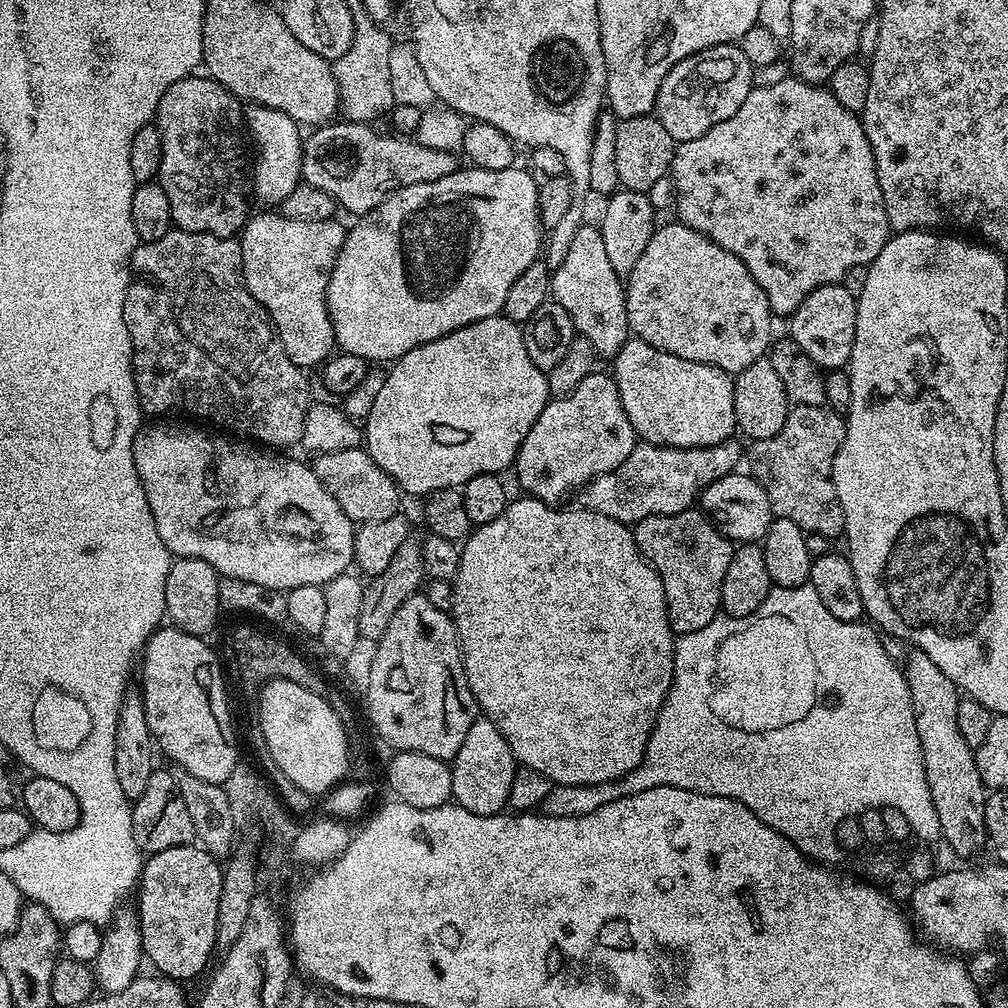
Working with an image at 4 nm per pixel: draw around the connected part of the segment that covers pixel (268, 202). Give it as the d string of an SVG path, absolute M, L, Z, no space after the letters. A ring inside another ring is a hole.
M253 103L246 112L246 128L250 133L251 143L253 140L260 151L260 157L257 160L255 157L254 171L250 176L255 199L257 196L264 206L279 206L302 183L300 171L304 145L301 125L294 118L290 118L290 114L282 114L282 110Z

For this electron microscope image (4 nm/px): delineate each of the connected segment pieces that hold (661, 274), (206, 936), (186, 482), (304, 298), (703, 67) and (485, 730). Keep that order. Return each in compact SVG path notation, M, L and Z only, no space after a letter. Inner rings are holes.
M661 223L646 245L638 266L626 278L626 314L631 335L650 346L690 362L702 362L735 374L746 370L750 362L765 359L774 339L774 313L762 286L754 282L750 270L742 266L730 250L722 250L710 238L690 230L690 226Z
M195 843L174 846L170 850L153 852L143 861L141 878L138 882L140 892L140 933L147 963L153 964L162 977L187 982L192 980L208 964L212 952L217 951L216 931L218 930L218 894L222 894L224 874L217 857Z
M188 424L147 425L134 438L132 457L140 485L146 490L158 538L162 538L173 557L198 558L210 562L221 577L258 582L258 586L276 588L282 593L298 586L323 586L345 575L354 564L354 521L318 482L311 467L287 460L287 455L236 440L211 436Z
M260 210L239 233L242 246L244 284L250 294L268 311L268 319L290 358L305 370L323 365L336 348L328 317L328 283L334 262L344 245L345 225L333 218L306 222L286 218L276 210Z
M719 44L693 56L687 56L682 62L673 66L670 74L666 74L658 90L654 115L662 122L662 126L666 126L673 140L683 142L698 138L706 134L706 130L718 126L718 122L726 122L726 118L733 116L738 106L746 102L746 98L753 90L752 71L752 63L748 61L746 54L742 54L742 50L736 44Z
M477 718L462 741L458 754L450 762L452 770L452 800L470 814L498 816L508 808L510 782L518 767L516 755L494 722Z

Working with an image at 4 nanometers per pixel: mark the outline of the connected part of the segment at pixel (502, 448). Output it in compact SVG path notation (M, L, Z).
M503 314L491 316L482 318L473 324L467 324L464 328L454 330L437 340L420 344L395 361L387 369L382 382L382 390L374 401L367 420L363 421L362 440L370 458L374 458L374 462L378 462L378 466L382 466L382 470L386 470L386 474L390 474L390 478L396 483L401 493L408 495L409 492L412 496L427 498L433 492L459 489L466 482L470 482L470 478L474 478L478 474L490 474L491 472L500 474L503 473L503 468L511 469L515 465L516 455L522 446L522 438L526 438L526 434L530 434L530 426L534 426L538 414L542 414L549 399L548 377L541 368L534 366L534 362L530 362L530 354L526 354L526 342L521 325Z

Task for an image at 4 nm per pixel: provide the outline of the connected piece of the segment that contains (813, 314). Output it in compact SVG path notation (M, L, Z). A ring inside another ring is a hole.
M843 283L827 284L818 290L814 290L797 306L795 312L790 317L790 323L792 323L790 338L794 342L798 342L798 346L802 346L804 353L815 364L820 365L821 369L824 370L843 369L850 358L850 350L854 346L854 334L856 333L856 297L850 294L850 290L844 288Z

